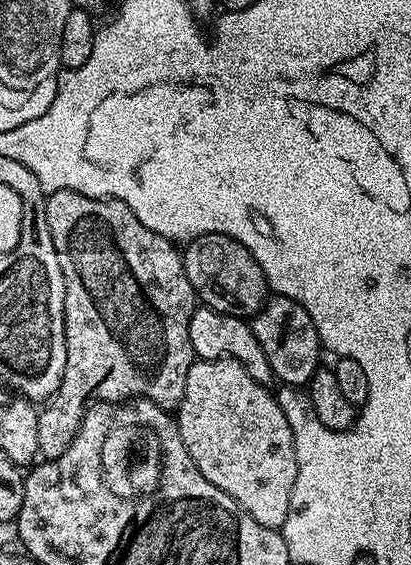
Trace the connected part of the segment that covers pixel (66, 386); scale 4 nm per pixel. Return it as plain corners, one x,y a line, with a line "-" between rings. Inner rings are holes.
63,189
47,194
44,210
46,211
46,223
50,227
50,235
54,243
54,251
58,255
58,263
62,267
64,290
66,291
66,299
64,300
66,367
58,391
36,414
38,419
38,454
45,461
56,461
66,451
66,447
70,447
74,435
80,430
84,412
89,405
95,405
97,401
128,403
133,399
143,399
153,401
156,405
160,405
169,411
175,410
179,406
180,400
184,398
186,375
190,371
194,360
190,335
188,334
188,320
192,318
193,309
197,308
198,298
194,287
190,287
190,279
186,279
181,250
168,238
150,231
150,227
146,227
146,223
142,223
142,219
138,219
138,215
134,215
134,211
130,211
130,207
126,207
126,203
111,199
87,197
81,193

